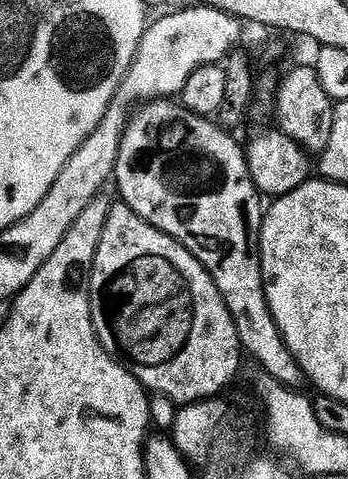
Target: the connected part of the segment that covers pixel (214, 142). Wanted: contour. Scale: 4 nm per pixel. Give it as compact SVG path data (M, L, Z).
M148 100L130 114L127 126L124 127L113 181L119 184L122 204L137 211L141 219L186 247L207 268L207 274L221 291L233 315L244 354L248 358L252 357L262 372L268 373L282 385L299 387L304 384L305 374L289 351L267 302L263 258L259 247L265 201L251 178L244 146L239 146L231 137L234 136L212 118L189 111L178 100Z

